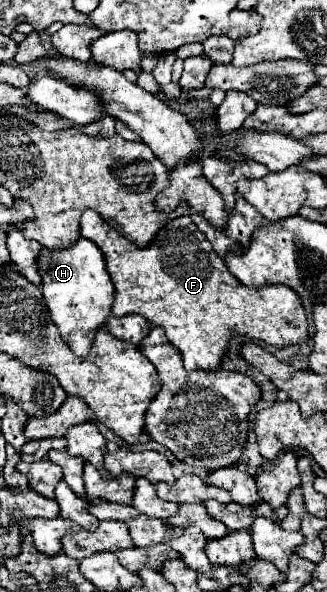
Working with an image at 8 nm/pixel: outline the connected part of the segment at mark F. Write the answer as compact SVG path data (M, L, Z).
M86 210L82 214L80 226L82 226L82 236L94 242L106 258L106 268L116 286L112 314L118 318L126 314L140 314L152 326L162 326L166 330L168 340L182 352L186 370L208 370L208 372L218 370L222 366L222 358L228 352L230 338L234 336L248 336L252 340L262 340L278 348L286 348L292 344L306 344L308 318L300 296L292 288L282 284L264 286L260 290L240 284L238 278L234 278L226 270L224 258L220 258L212 250L212 244L196 228L190 216L172 220L170 228L162 228L156 240L148 248L136 248L134 244L130 244L124 236L116 234L116 230L112 230L94 210Z

